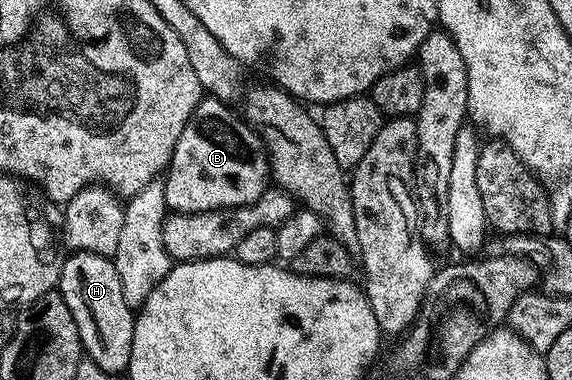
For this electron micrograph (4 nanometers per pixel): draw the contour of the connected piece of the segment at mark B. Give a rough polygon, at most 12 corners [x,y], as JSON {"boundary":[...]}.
{"boundary":[[213,97],[164,172],[171,212],[255,203],[271,182],[262,136]]}

